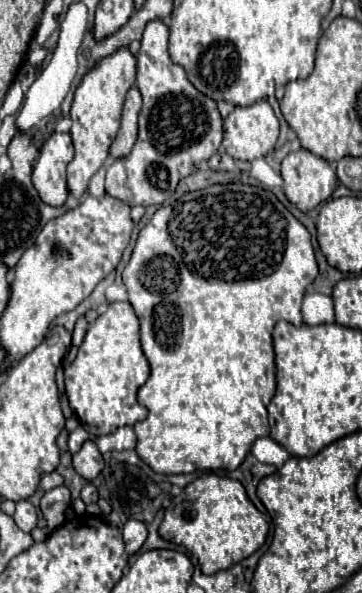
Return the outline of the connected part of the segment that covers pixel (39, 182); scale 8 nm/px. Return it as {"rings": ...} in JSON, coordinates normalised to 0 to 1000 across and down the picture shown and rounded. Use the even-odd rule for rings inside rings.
{"rings":[[[146,224],[113,248],[113,261],[91,282],[91,312],[119,342],[169,349],[185,332],[185,275],[202,268],[202,241],[191,224]]]}

